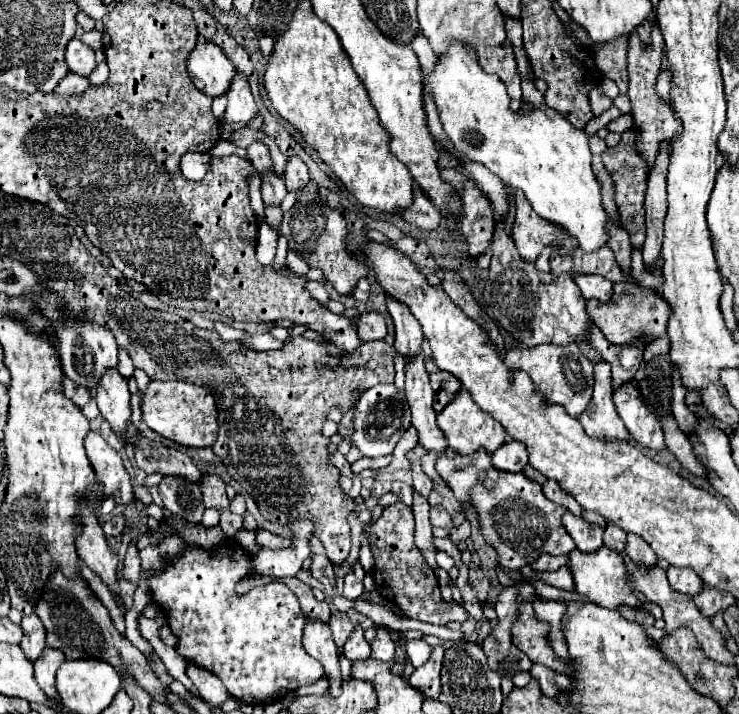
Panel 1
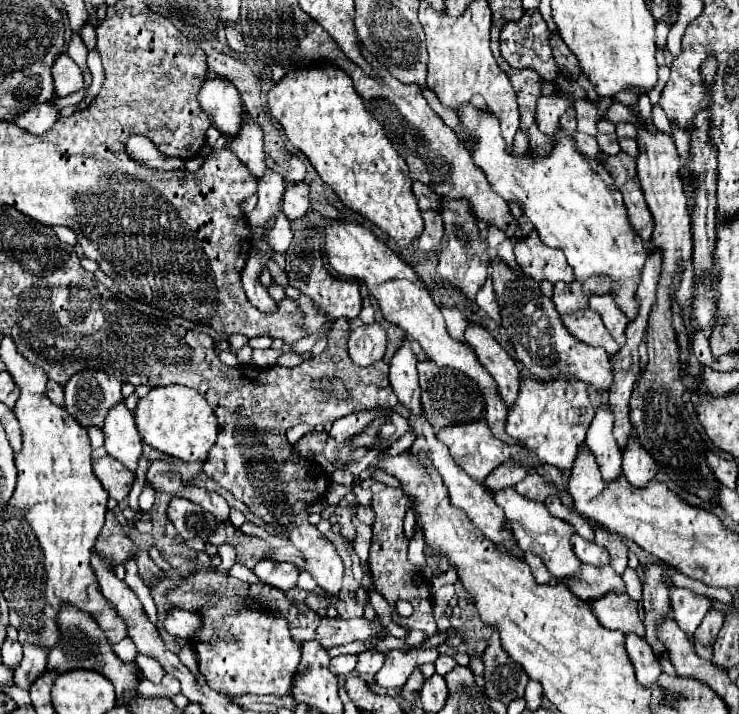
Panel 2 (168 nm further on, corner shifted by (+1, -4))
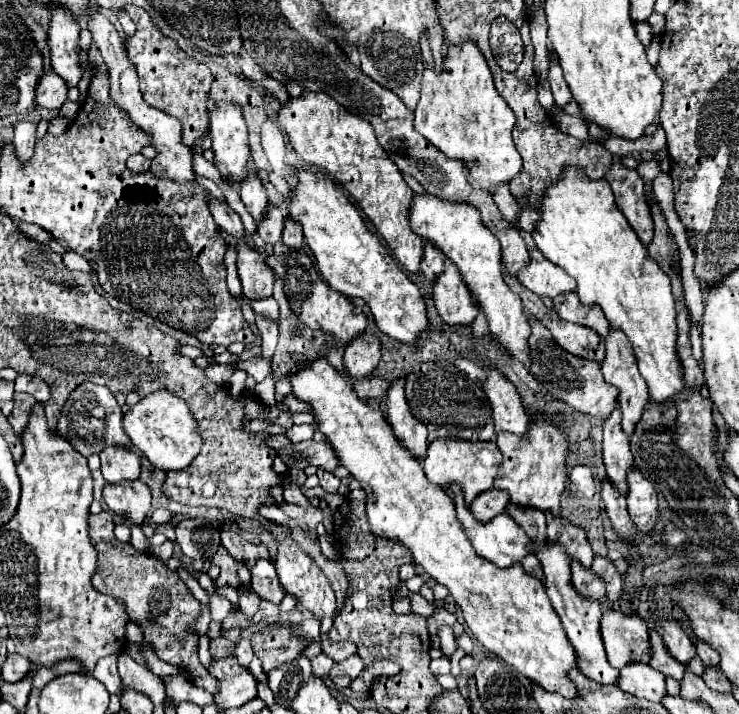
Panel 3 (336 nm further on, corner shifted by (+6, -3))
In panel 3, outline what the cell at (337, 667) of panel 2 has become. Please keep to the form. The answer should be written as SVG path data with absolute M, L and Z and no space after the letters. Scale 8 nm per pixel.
M318 654L316 658L312 658L312 660L310 660L310 664L312 664L312 674L314 674L314 676L324 678L324 676L330 672L330 668L332 668L334 660L332 660L332 658L328 658L326 654Z

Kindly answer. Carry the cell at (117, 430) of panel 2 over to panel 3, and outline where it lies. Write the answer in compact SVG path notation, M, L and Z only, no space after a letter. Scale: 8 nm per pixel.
M104 448L100 460L100 470L108 484L140 478L140 456L134 452L122 452L122 448Z

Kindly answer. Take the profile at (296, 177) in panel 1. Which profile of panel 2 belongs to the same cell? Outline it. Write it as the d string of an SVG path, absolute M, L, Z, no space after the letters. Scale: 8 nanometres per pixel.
M305 181L287 183L281 209L289 219L297 219L305 215L309 209L309 185Z

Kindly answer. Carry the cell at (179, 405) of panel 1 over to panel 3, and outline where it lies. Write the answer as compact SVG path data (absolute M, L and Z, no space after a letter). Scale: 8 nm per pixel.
M158 390L150 396L142 398L138 404L128 408L122 418L122 426L130 438L130 442L160 470L182 470L190 466L190 462L198 456L202 448L200 428L194 424L186 402L178 400L178 396Z

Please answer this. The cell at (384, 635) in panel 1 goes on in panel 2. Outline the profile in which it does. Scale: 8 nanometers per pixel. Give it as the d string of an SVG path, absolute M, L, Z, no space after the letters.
M369 649L365 653L359 655L359 663L357 663L357 673L359 675L375 675L385 663L385 655L379 653L377 649Z

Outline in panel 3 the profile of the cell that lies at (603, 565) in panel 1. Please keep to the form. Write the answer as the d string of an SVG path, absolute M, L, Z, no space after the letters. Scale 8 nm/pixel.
M618 610L604 612L602 640L606 646L608 662L618 670L632 662L648 664L652 658L648 624L642 622L638 614L622 616Z

